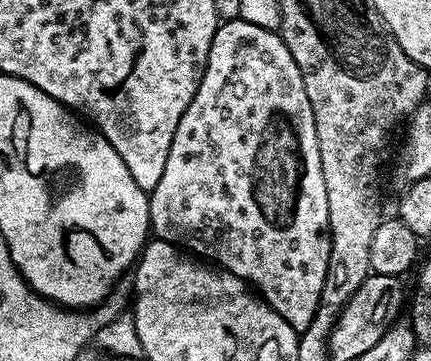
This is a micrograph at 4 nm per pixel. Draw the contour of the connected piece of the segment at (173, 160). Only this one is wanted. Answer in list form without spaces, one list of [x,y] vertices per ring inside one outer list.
[[[242,19],[222,22],[216,28],[213,43],[209,47],[209,59],[203,78],[189,107],[185,107],[185,115],[181,115],[181,123],[177,123],[177,131],[169,147],[169,159],[165,159],[165,175],[161,175],[157,187],[150,190],[149,200],[150,232],[158,240],[182,247],[196,258],[206,259],[226,269],[228,273],[237,275],[242,281],[250,283],[257,290],[258,296],[262,297],[273,311],[277,311],[277,315],[281,315],[281,319],[285,319],[285,323],[289,323],[289,327],[293,327],[296,333],[304,333],[309,323],[313,323],[313,315],[317,311],[321,291],[325,287],[325,271],[329,267],[331,246],[331,235],[327,232],[329,199],[325,199],[325,175],[321,171],[321,151],[317,143],[313,107],[309,103],[309,95],[305,95],[305,83],[301,79],[301,71],[297,63],[293,63],[293,55],[289,55],[289,47],[285,47],[278,32],[257,27]]]

